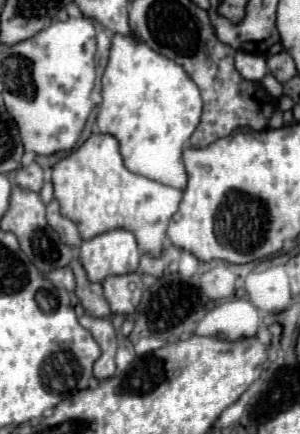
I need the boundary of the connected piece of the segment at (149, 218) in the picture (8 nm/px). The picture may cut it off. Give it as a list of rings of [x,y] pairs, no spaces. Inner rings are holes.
[[[91,135],[77,151],[61,159],[53,167],[53,185],[63,217],[77,223],[83,239],[97,237],[111,229],[127,229],[135,233],[139,249],[151,257],[161,255],[165,229],[183,197],[175,187],[131,173],[123,165],[117,139],[111,135]]]

